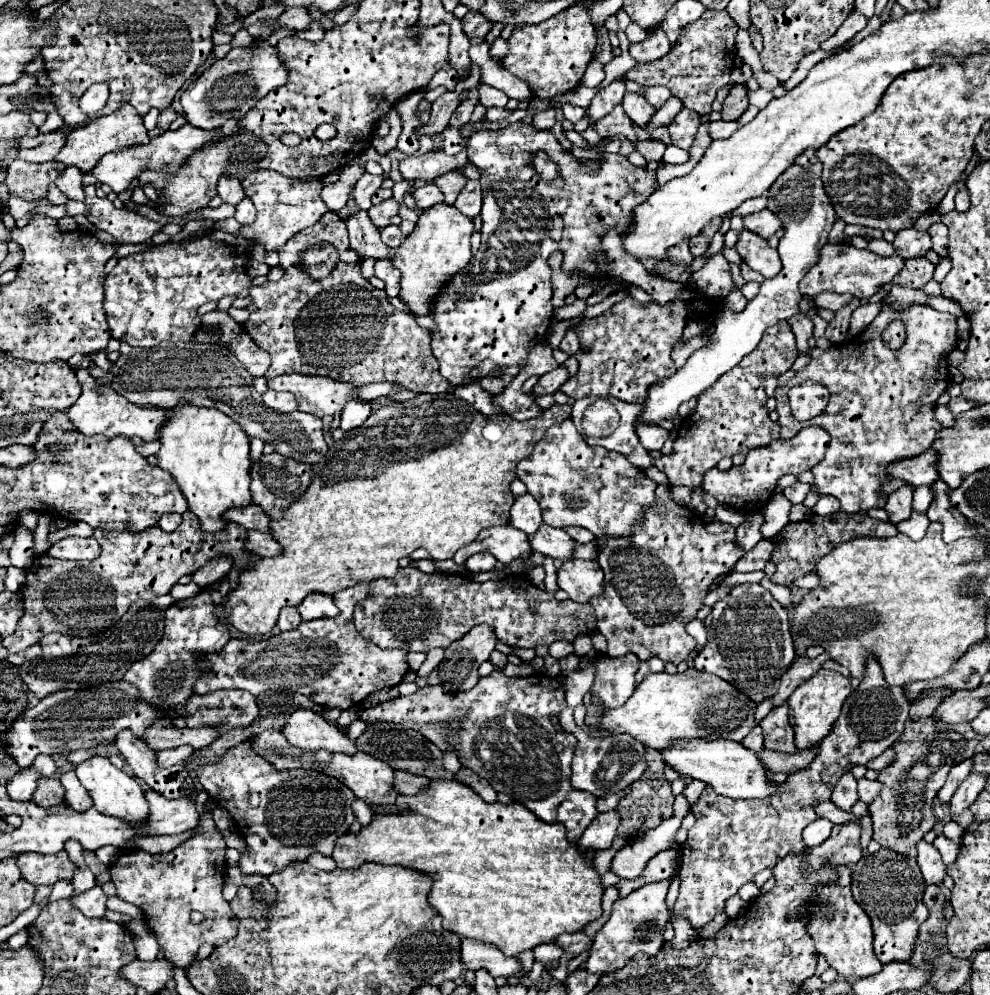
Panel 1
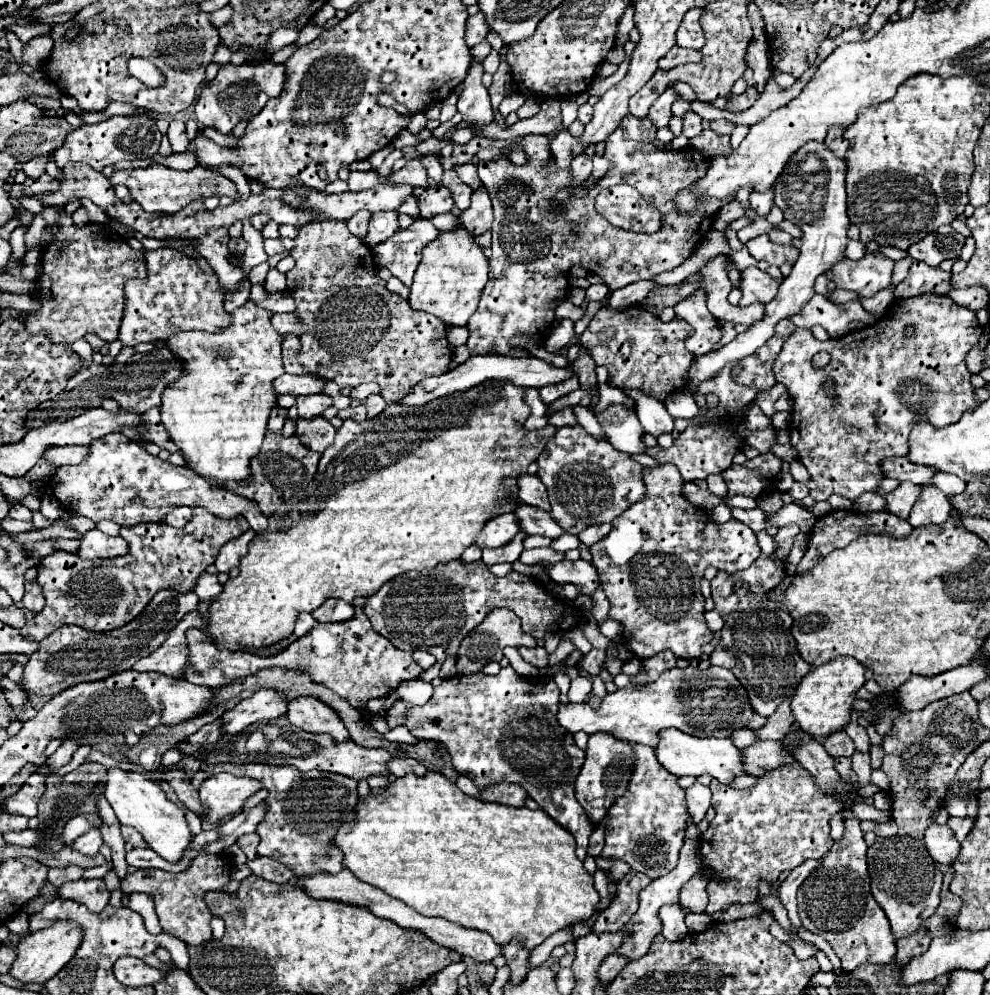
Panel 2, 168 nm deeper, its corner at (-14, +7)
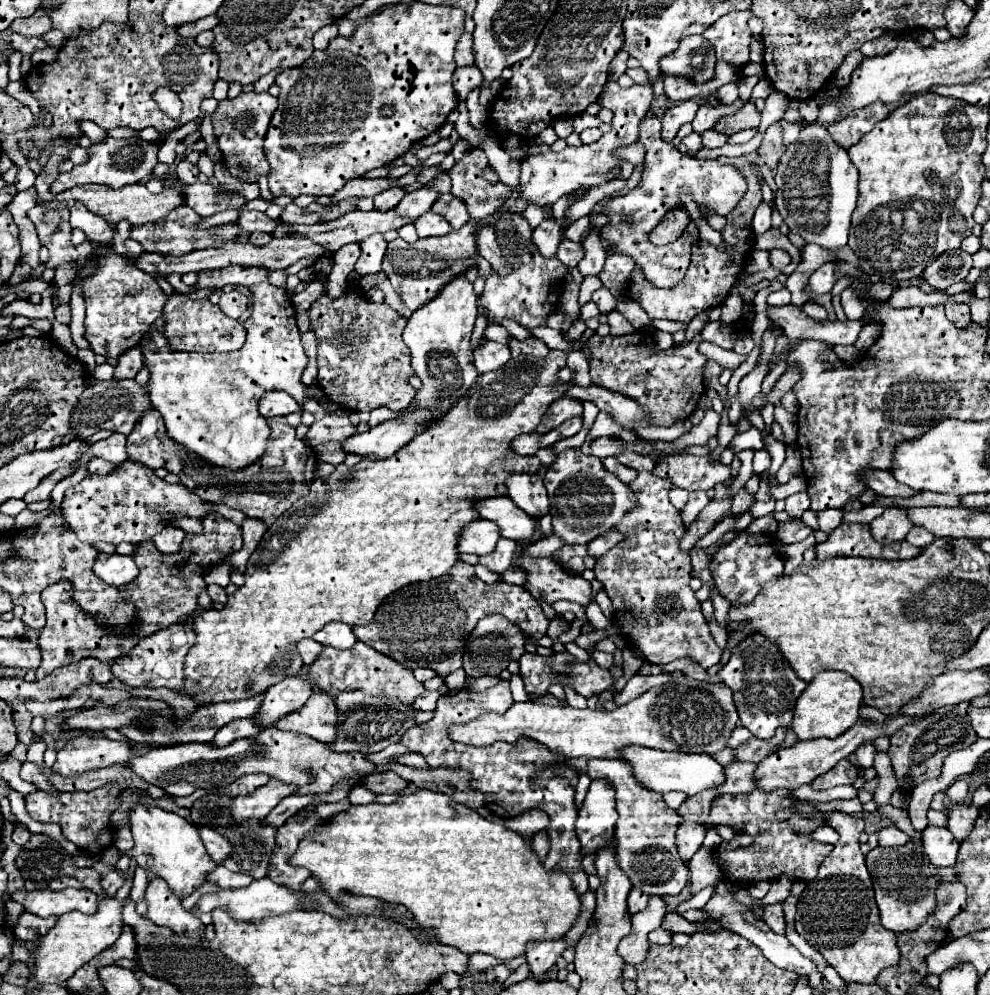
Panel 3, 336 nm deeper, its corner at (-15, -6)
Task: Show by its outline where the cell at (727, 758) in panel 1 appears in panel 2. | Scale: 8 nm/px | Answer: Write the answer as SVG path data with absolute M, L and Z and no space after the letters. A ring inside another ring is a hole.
M664 729L660 733L660 743L656 747L656 755L658 755L658 761L670 773L680 775L680 777L682 775L696 775L698 777L702 773L708 773L722 783L732 783L736 777L744 775L744 755L732 743L732 739L716 739L716 737L700 739L700 737L686 735L680 729Z

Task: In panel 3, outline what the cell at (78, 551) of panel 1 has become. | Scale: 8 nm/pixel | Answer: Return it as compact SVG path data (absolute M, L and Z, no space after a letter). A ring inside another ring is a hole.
M99 554L93 568L101 580L113 586L129 584L139 574L135 560L131 556L121 556L121 554Z

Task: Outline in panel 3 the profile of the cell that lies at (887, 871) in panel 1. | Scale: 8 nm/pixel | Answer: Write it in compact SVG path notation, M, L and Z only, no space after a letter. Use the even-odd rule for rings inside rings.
M877 846L865 856L865 864L873 880L875 902L881 912L881 924L895 934L919 928L927 920L927 914L931 914L931 910L935 908L935 890L939 886L939 880L935 878L929 860L917 854L913 846L901 848Z

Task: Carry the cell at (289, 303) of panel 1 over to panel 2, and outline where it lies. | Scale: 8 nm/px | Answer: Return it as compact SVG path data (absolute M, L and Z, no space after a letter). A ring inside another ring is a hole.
M318 221L318 223L308 223L308 225L302 225L298 229L298 237L294 239L296 247L290 251L290 255L296 259L296 267L292 271L286 273L286 281L288 281L288 287L286 287L286 293L294 299L296 303L296 311L294 315L300 319L300 325L302 325L302 335L300 335L300 351L296 355L298 363L306 369L306 373L316 373L316 375L322 375L334 383L338 383L338 387L358 387L360 383L368 383L368 381L374 381L382 387L382 395L388 403L394 403L394 401L402 401L402 397L406 397L422 379L426 377L432 377L432 375L442 375L450 369L450 363L452 363L452 357L450 357L450 345L448 345L448 339L446 339L446 327L442 321L438 321L438 317L430 315L430 313L422 313L422 311L414 311L406 299L402 299L400 295L392 293L386 289L386 281L380 279L376 275L376 265L374 265L374 257L372 257L372 249L356 235L352 235L346 227L346 221Z

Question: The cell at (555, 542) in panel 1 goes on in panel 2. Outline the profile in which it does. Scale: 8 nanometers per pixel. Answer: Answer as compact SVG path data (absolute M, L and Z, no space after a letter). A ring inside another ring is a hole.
M520 505L516 509L516 515L522 521L522 529L526 529L528 535L544 535L544 537L550 537L550 539L558 539L560 535L566 533L558 525L558 521L546 511L538 513L538 509L530 509L528 505Z

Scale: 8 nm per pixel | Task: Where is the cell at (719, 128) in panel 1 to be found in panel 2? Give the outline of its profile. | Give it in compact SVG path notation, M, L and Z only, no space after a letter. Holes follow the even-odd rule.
M718 119L718 121L710 123L710 129L716 131L716 133L720 133L720 135L730 135L734 131L734 127L736 127L736 123L726 121L726 119Z

